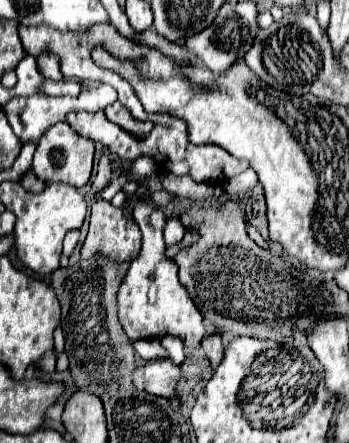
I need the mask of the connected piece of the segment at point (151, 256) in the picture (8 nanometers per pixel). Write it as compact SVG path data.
M139 200L133 206L133 220L137 222L143 234L141 254L131 262L129 272L119 288L117 306L119 306L119 322L125 328L131 340L141 338L159 338L159 336L177 336L183 344L193 350L201 344L201 336L205 334L205 324L201 312L195 308L193 300L189 300L187 290L181 286L177 278L177 264L165 258L165 240L163 240L163 226L165 214L161 208Z

